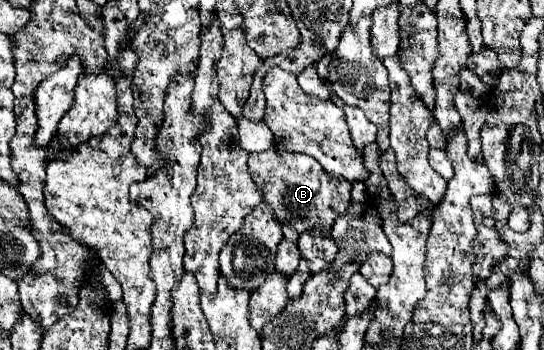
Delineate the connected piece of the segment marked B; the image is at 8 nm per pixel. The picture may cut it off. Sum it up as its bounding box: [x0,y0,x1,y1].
[249,149,351,235]

